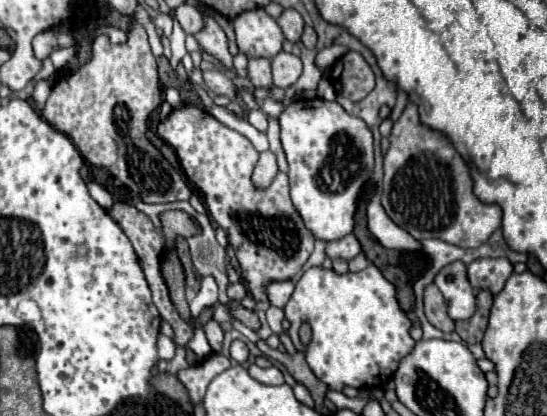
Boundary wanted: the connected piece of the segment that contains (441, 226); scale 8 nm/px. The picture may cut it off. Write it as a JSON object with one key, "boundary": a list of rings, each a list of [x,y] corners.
{"boundary":[[[408,102],[402,116],[394,122],[390,148],[384,156],[384,190],[382,190],[382,206],[386,214],[404,230],[408,230],[416,240],[438,238],[448,244],[460,248],[478,248],[484,244],[490,234],[502,224],[502,208],[495,203],[483,204],[474,196],[475,181],[470,176],[470,168],[456,152],[453,143],[431,127],[424,126],[419,120],[418,106]]]}

